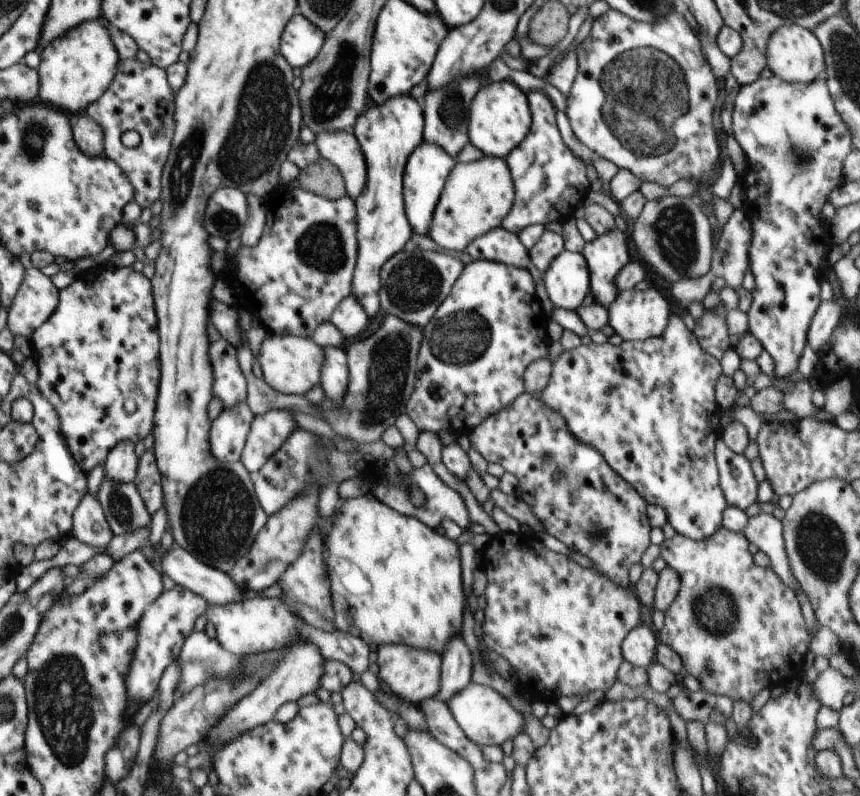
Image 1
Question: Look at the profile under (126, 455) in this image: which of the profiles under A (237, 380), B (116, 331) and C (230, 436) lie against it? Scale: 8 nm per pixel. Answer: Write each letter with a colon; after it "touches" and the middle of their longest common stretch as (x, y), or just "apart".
A: apart
B: touches (116, 445)
C: apart

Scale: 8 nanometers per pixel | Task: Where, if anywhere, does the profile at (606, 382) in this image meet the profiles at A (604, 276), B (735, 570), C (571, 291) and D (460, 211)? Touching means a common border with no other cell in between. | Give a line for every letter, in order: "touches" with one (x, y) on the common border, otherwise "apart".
A: apart
B: touches (699, 539)
C: apart
D: apart

